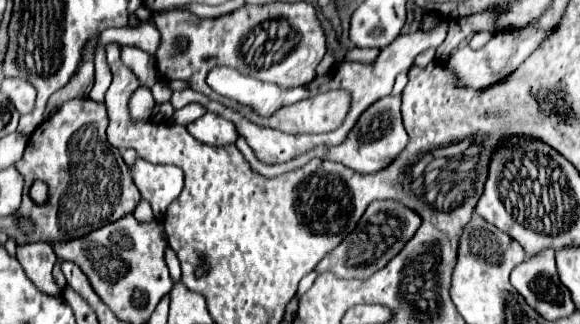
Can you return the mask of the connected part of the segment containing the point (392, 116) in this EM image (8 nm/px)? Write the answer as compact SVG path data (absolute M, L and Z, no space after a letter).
M387 96L379 102L375 102L371 106L371 116L365 114L359 118L359 126L353 128L347 136L347 140L339 146L317 146L301 156L297 156L297 160L293 162L287 162L287 164L293 164L293 168L299 168L307 162L307 158L323 158L323 160L335 160L335 162L341 162L349 168L353 168L355 172L361 172L361 174L369 174L369 172L379 172L383 170L385 166L389 166L389 162L401 154L401 150L405 150L407 146L407 132L403 128L403 120L401 120L401 112L399 112L399 106L401 106L401 96Z

